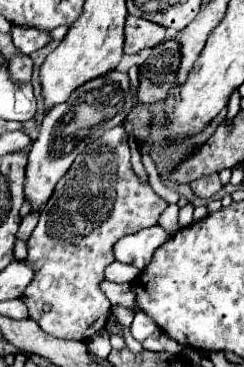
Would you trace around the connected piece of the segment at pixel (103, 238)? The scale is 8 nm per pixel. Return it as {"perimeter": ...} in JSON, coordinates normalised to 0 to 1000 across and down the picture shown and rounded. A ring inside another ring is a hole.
{"perimeter":[[[463,346],[422,357],[406,379],[389,379],[406,395],[398,406],[348,406],[291,450],[291,460],[266,471],[266,482],[242,488],[209,542],[176,564],[160,586],[160,608],[135,624],[111,678],[111,722],[143,738],[135,766],[111,777],[94,798],[94,826],[119,837],[119,864],[176,891],[184,907],[242,918],[242,924],[307,924],[307,929],[357,929],[389,907],[406,907],[455,847],[455,826],[430,809],[430,798],[406,787],[414,766],[430,766],[430,728],[471,711],[463,700],[463,668],[537,635],[561,635],[594,619],[619,619],[643,608],[652,586],[676,575],[684,553],[619,515],[619,504],[578,504],[570,482],[553,482],[537,444],[529,444],[529,395],[520,395],[520,357],[504,346]]]}

